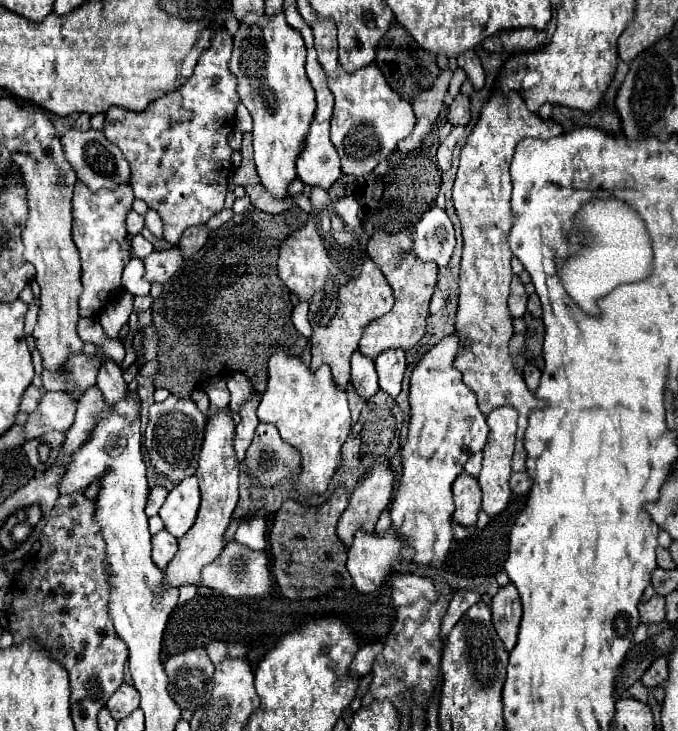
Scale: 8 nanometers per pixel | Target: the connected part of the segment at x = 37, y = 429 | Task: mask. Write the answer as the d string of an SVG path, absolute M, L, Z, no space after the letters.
M45 392L41 404L29 414L25 424L25 438L37 438L45 432L65 432L75 420L75 400L67 392Z

